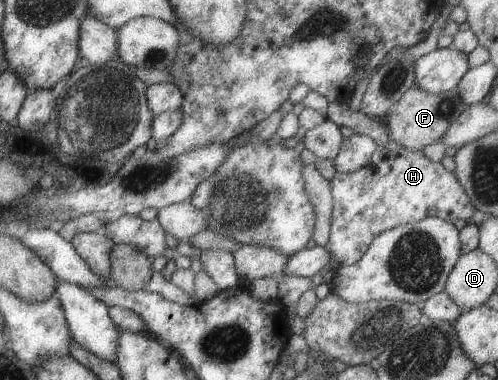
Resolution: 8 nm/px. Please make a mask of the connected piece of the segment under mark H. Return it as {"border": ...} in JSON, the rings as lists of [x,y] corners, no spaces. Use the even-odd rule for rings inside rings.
{"border":[[[392,139],[388,140],[386,146],[376,146],[368,164],[364,164],[360,170],[348,174],[335,171],[334,176],[329,180],[329,185],[333,209],[328,244],[323,247],[330,252],[332,259],[338,265],[350,265],[359,261],[372,239],[386,229],[414,224],[426,217],[438,217],[451,223],[456,218],[470,222],[475,210],[453,172],[442,167],[440,162],[433,162],[426,158],[422,150],[408,150]]]}

